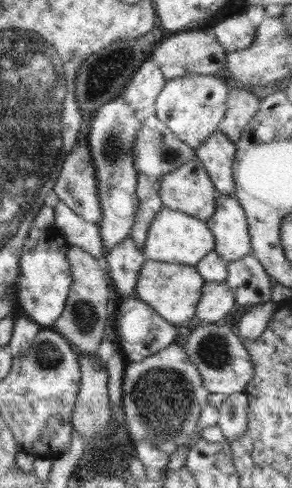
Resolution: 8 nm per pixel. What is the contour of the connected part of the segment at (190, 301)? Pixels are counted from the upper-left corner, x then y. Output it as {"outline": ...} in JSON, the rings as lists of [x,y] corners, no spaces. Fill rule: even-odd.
{"outline":[[[146,259],[138,274],[136,297],[147,303],[159,313],[168,323],[181,325],[192,319],[195,307],[200,299],[205,280],[198,273],[196,266],[178,263],[166,263]]]}

